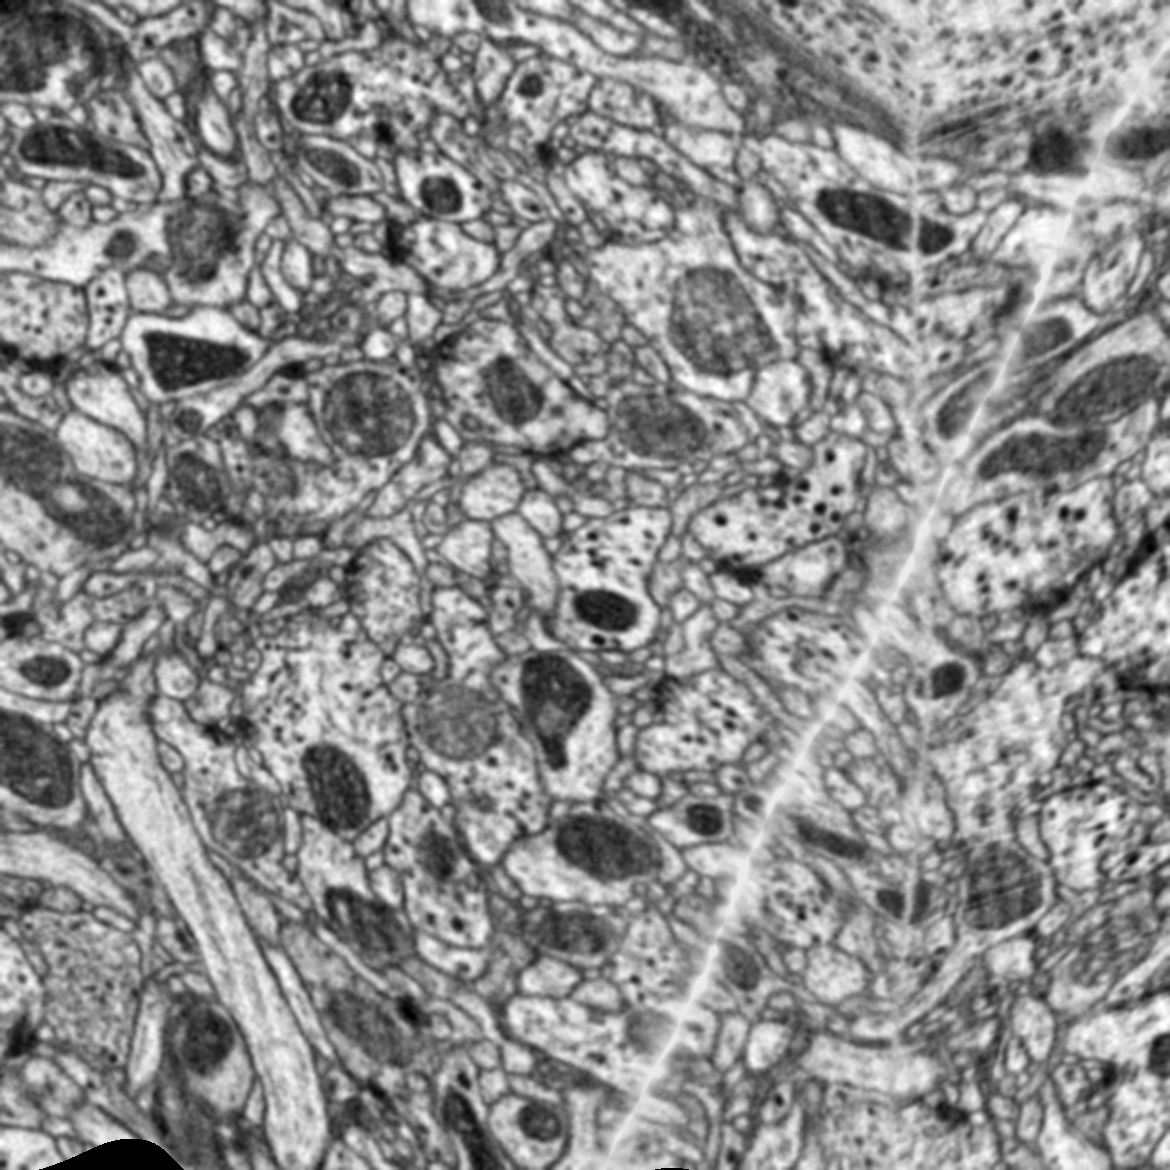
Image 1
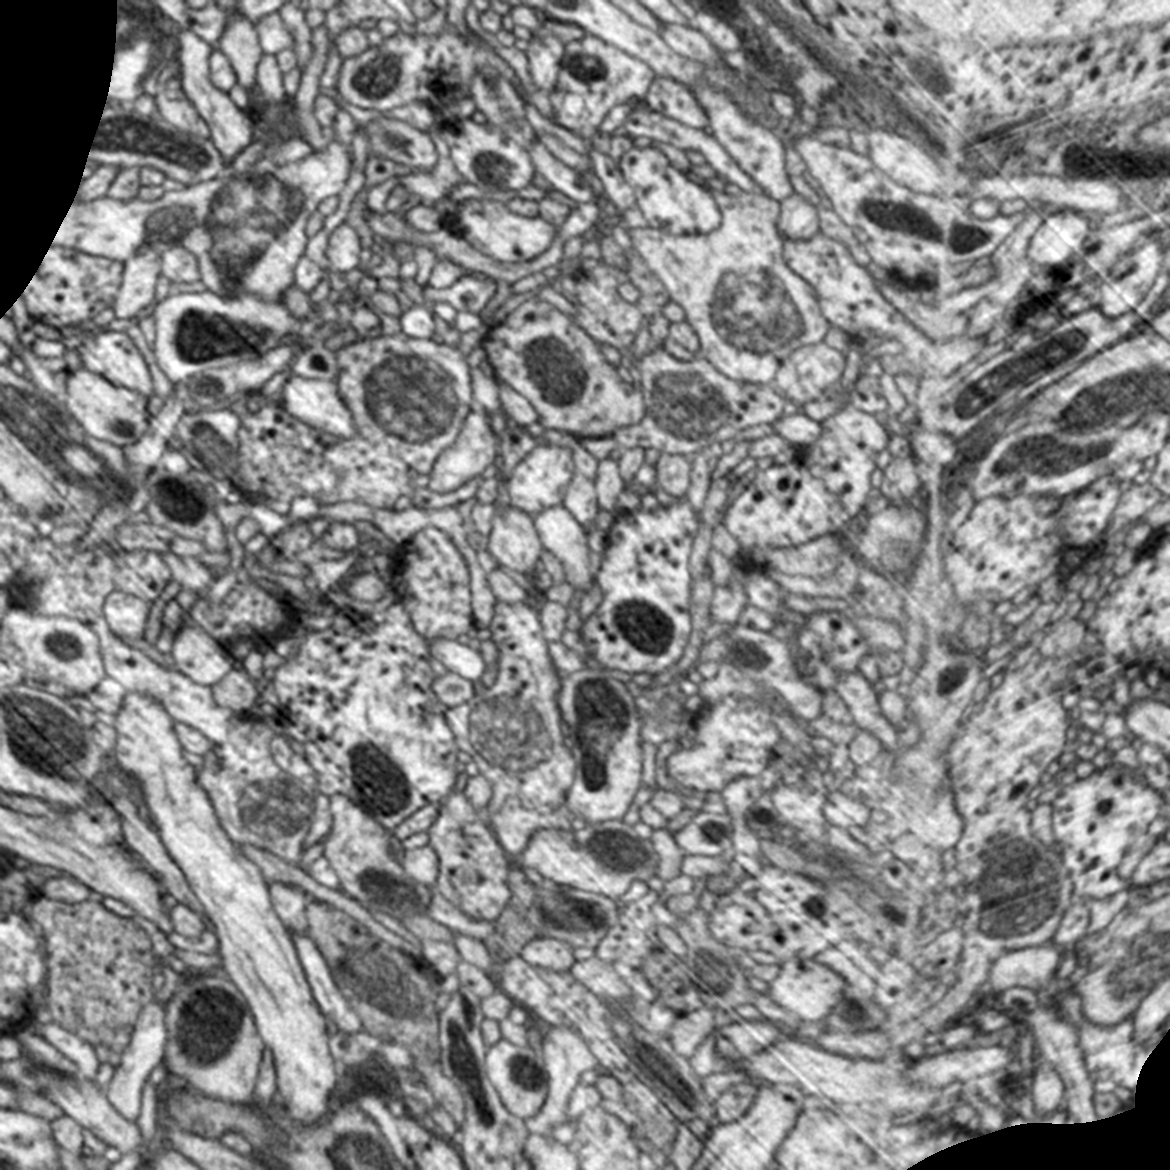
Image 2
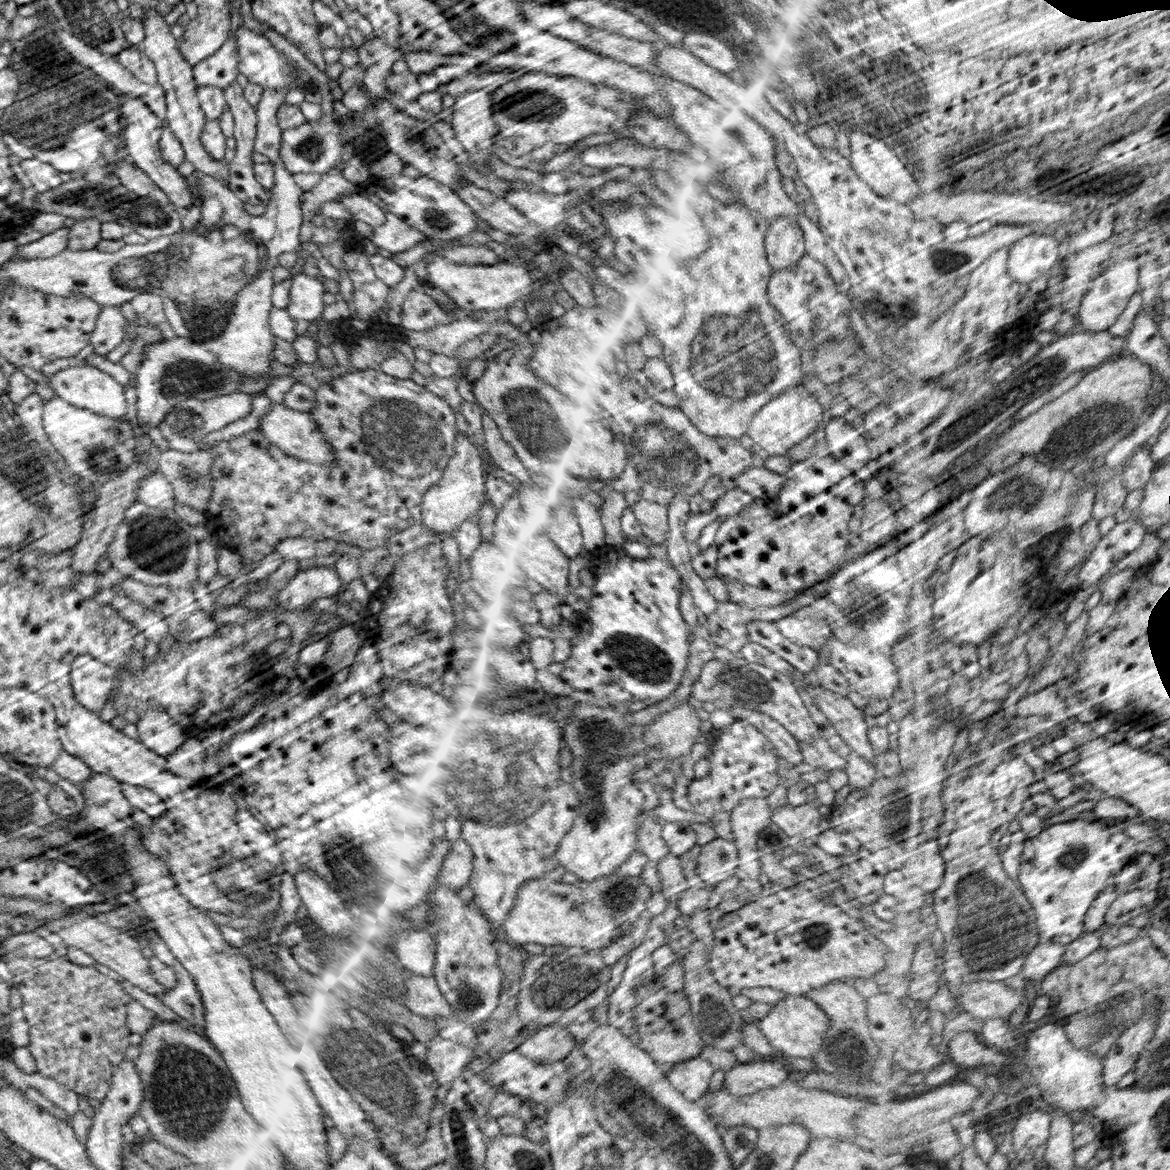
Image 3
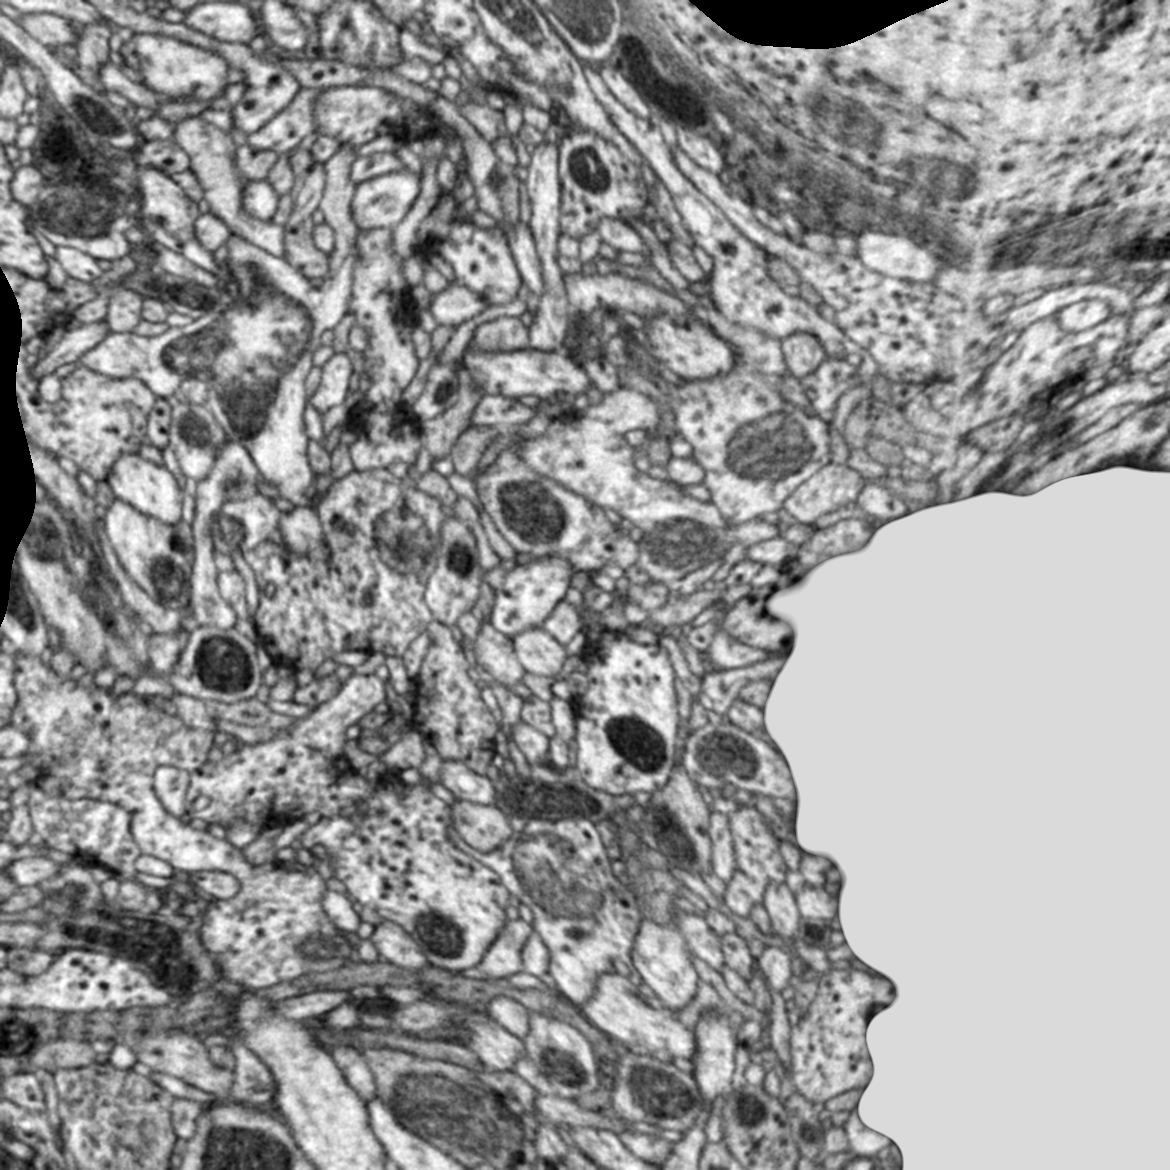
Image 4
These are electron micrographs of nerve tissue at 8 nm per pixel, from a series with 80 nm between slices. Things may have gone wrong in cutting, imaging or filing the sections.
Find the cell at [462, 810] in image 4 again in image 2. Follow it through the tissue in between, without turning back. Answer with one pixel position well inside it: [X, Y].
[453, 691]

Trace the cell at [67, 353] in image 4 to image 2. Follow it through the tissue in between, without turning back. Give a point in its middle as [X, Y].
[94, 188]

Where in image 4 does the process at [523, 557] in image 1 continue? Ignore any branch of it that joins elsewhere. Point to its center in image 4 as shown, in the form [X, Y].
[539, 653]

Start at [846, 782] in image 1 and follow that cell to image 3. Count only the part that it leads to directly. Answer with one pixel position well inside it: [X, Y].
[832, 842]

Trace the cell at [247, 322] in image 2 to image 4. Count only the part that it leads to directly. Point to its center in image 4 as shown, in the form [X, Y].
[233, 472]

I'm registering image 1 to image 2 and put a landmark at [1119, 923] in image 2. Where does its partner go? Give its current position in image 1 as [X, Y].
[1096, 914]

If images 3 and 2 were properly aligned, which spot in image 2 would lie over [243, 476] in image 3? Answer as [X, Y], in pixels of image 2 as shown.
[254, 439]

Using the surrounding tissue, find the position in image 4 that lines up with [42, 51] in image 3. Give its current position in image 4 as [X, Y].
[62, 152]

